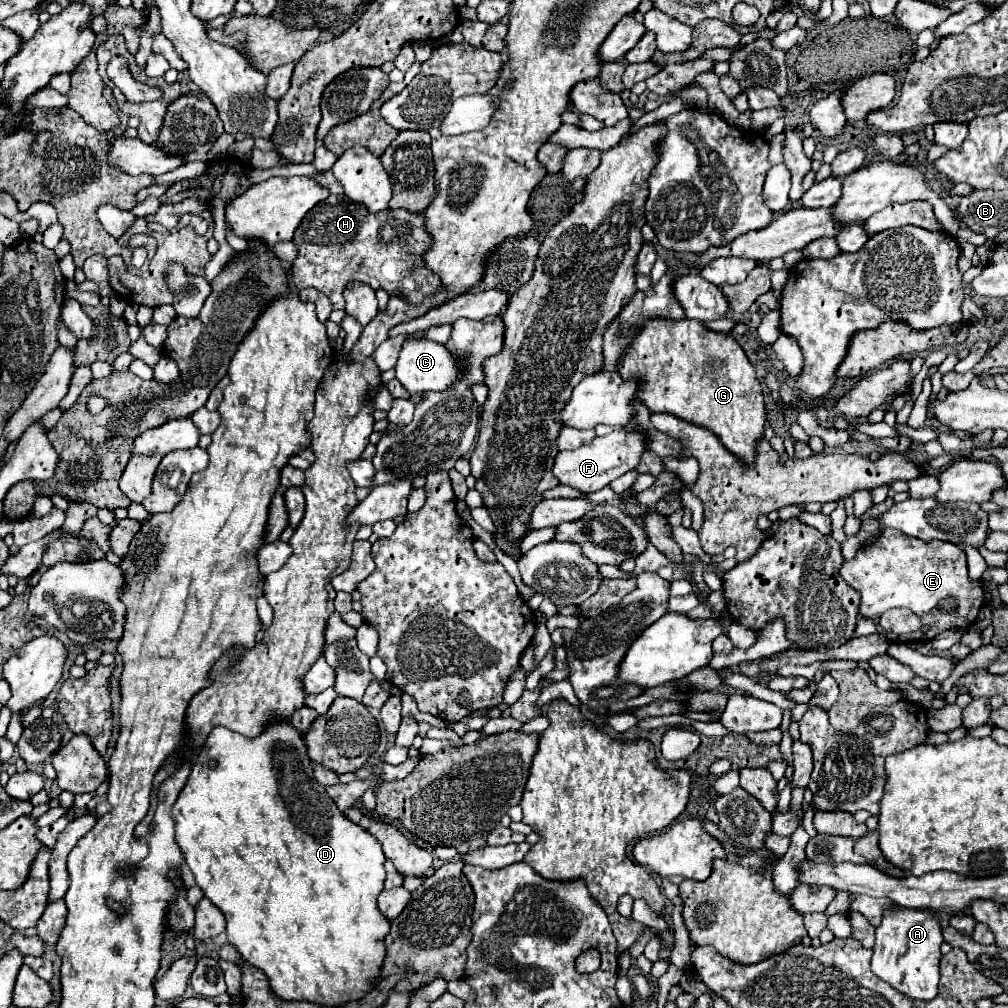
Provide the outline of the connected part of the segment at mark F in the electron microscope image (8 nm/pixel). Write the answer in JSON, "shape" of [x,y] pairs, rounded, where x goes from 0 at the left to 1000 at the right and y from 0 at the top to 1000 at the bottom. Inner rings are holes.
{"shape":[[[610,425],[602,433],[592,433],[588,438],[572,444],[572,446],[559,446],[551,452],[551,460],[547,464],[549,472],[555,480],[563,480],[578,490],[592,488],[600,484],[606,476],[618,472],[620,468],[628,466],[634,460],[634,452],[640,448],[640,433],[638,429],[620,429],[618,425]]]}

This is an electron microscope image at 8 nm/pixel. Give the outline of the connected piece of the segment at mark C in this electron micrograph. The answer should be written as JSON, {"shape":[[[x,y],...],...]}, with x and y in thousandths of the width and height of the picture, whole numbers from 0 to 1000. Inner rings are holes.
{"shape":[[[404,335],[400,339],[392,369],[394,369],[394,377],[402,383],[406,393],[414,393],[414,391],[426,389],[426,387],[439,389],[441,383],[447,383],[451,379],[455,365],[439,341],[434,341],[434,339],[428,339],[422,335]]]}

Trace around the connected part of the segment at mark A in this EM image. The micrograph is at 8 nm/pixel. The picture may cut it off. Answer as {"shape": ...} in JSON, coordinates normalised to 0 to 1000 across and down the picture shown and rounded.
{"shape":[[[884,899],[868,923],[864,962],[900,990],[922,994],[930,988],[934,935],[936,929],[930,907],[912,907],[912,903],[896,903],[894,899]]]}

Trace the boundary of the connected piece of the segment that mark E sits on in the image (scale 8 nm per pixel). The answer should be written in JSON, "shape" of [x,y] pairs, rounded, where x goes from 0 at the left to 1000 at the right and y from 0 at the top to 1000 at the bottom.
{"shape":[[[880,524],[866,538],[856,540],[848,554],[834,562],[832,569],[854,589],[852,609],[864,613],[870,619],[870,625],[884,637],[888,635],[888,629],[882,629],[872,621],[872,611],[882,603],[906,605],[918,623],[902,631],[902,635],[918,637],[941,623],[961,623],[975,601],[975,581],[961,575],[957,548],[953,544],[936,536],[916,538],[888,524]]]}

